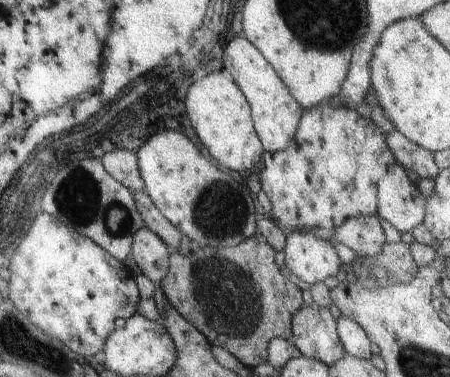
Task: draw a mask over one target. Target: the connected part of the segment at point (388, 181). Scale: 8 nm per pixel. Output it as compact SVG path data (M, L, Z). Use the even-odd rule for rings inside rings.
M391 165L389 171L375 183L378 219L389 223L395 230L407 232L422 224L426 198L419 193L417 184L409 179L403 167Z

